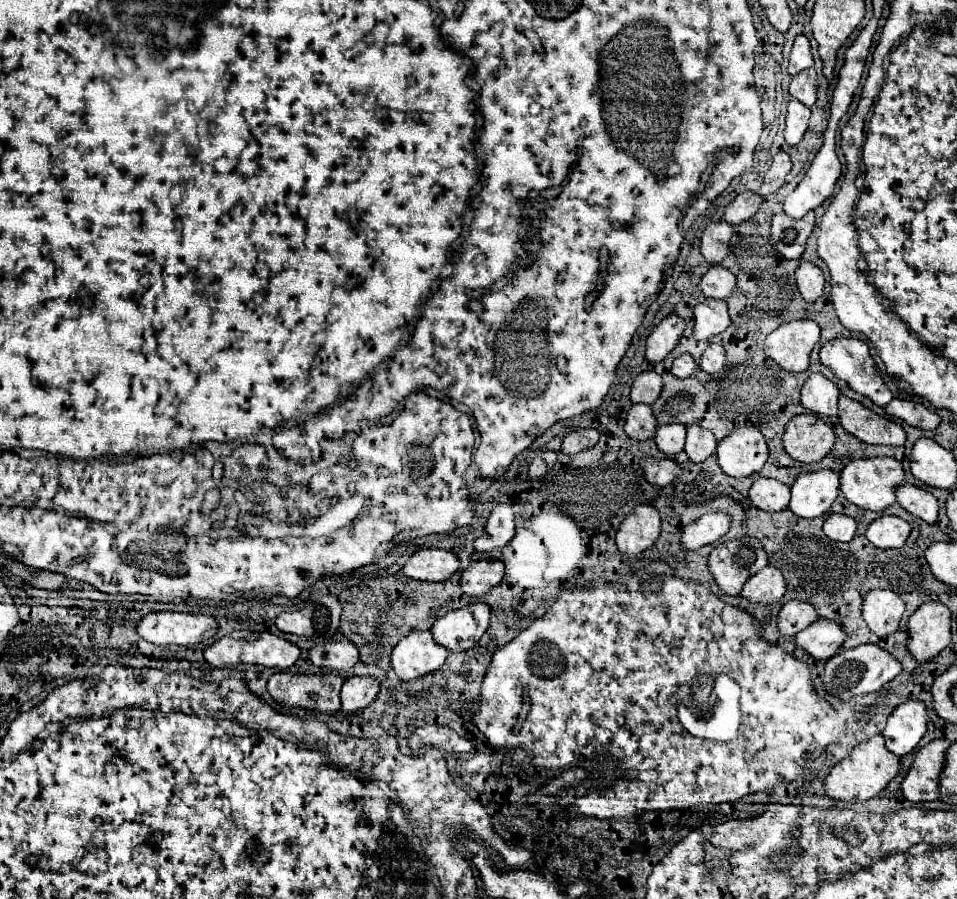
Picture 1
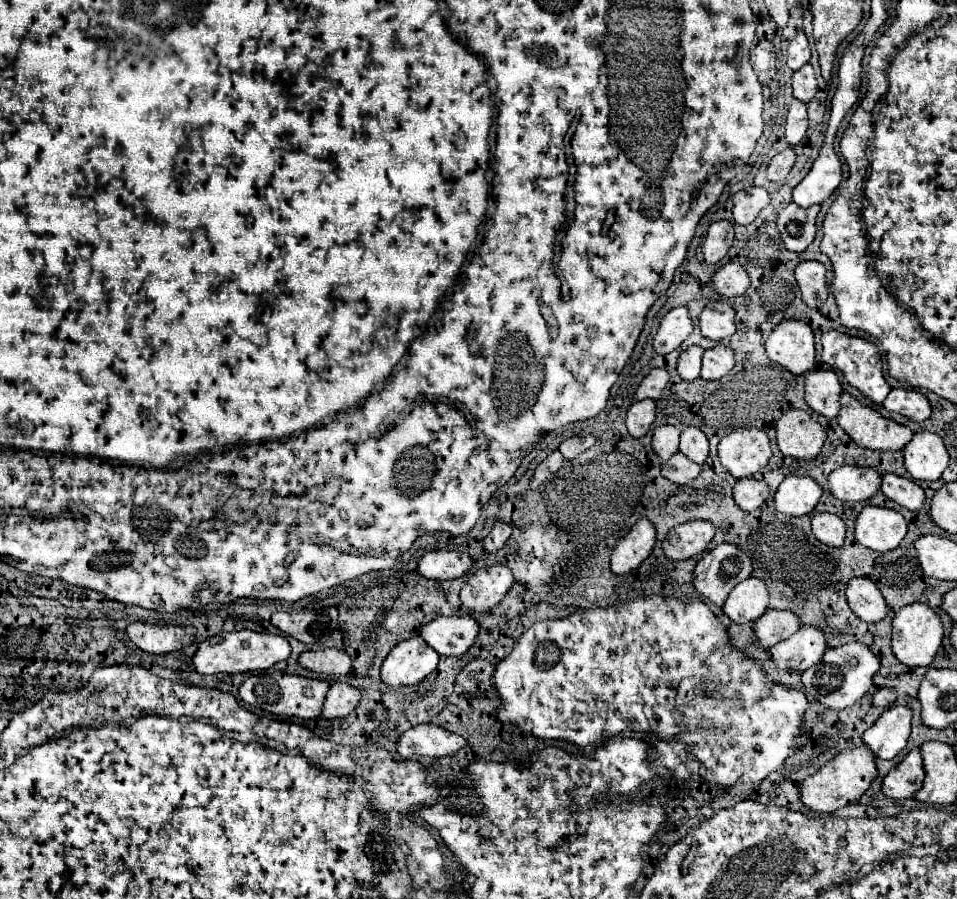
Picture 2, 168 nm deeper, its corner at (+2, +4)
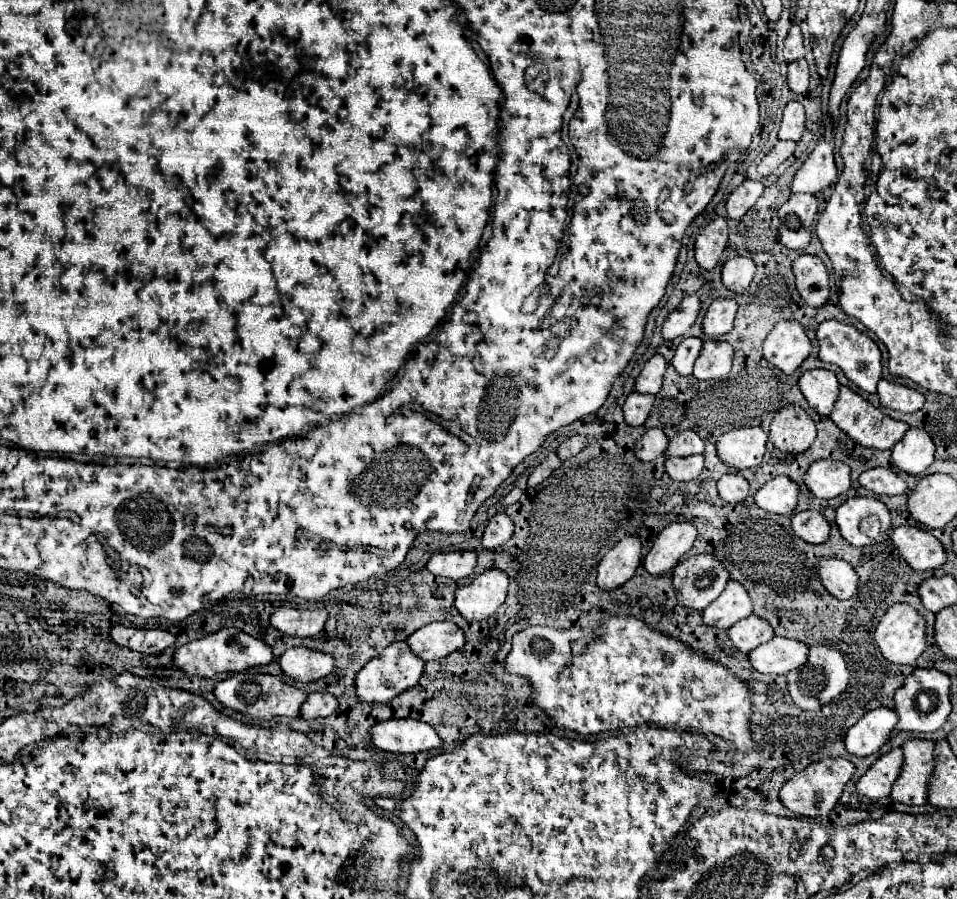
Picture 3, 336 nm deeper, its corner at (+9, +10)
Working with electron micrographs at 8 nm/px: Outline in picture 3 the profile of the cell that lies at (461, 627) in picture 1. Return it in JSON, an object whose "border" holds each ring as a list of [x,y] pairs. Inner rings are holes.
{"border":[[[440,620],[422,626],[406,642],[422,660],[440,660],[464,646],[464,632],[452,620]]]}

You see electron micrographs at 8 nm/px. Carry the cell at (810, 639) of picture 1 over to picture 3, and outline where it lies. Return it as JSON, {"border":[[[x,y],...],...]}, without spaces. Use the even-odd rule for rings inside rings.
{"border":[[[774,636],[748,654],[754,670],[762,674],[788,674],[808,660],[808,646],[794,638]]]}

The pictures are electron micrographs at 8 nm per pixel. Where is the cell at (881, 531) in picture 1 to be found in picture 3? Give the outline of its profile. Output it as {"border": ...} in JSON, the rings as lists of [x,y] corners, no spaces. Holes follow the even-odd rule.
{"border":[[[872,496],[848,498],[836,510],[836,524],[852,546],[868,546],[886,540],[890,526],[890,510]]]}

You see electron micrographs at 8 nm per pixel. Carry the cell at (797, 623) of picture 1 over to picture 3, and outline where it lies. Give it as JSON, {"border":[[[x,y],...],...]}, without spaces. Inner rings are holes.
{"border":[[[750,614],[746,618],[742,618],[742,622],[736,622],[730,630],[728,630],[730,640],[734,642],[734,646],[738,646],[738,650],[742,650],[744,654],[750,654],[756,646],[768,642],[774,636],[774,628],[770,626],[768,620]]]}

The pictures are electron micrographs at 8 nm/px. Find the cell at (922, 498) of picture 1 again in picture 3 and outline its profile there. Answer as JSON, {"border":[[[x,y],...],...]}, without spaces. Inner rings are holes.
{"border":[[[872,468],[860,474],[860,486],[872,490],[874,494],[908,494],[908,486],[890,468]]]}

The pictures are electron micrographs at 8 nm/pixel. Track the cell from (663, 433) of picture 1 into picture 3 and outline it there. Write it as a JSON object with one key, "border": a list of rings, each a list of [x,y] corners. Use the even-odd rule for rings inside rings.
{"border":[[[650,428],[646,430],[646,434],[636,442],[636,456],[644,462],[656,460],[658,456],[662,456],[668,450],[668,438],[664,434],[662,428]]]}

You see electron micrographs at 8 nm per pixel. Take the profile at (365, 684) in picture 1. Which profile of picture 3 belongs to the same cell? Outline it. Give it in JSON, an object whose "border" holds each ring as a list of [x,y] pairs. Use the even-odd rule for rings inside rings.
{"border":[[[312,692],[308,694],[306,702],[302,704],[302,718],[314,720],[314,718],[326,718],[338,708],[338,698],[330,692]]]}

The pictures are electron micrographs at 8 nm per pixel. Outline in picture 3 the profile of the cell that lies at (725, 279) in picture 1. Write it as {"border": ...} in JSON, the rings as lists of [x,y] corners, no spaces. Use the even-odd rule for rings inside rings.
{"border":[[[746,256],[730,258],[722,266],[722,284],[730,292],[742,294],[750,286],[754,272],[756,272],[756,266],[754,266],[752,258],[746,258]]]}

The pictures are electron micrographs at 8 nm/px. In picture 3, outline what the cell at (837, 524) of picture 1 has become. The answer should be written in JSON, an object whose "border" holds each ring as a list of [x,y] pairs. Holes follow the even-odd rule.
{"border":[[[806,510],[794,514],[792,530],[810,544],[822,544],[830,538],[830,522],[818,510]]]}

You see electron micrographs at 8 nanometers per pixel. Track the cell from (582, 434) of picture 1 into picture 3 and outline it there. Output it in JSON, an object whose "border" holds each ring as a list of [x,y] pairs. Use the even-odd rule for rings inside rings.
{"border":[[[574,434],[574,436],[566,438],[566,440],[558,446],[558,456],[560,456],[560,460],[566,460],[566,458],[570,458],[570,456],[576,456],[584,446],[586,446],[586,436]]]}

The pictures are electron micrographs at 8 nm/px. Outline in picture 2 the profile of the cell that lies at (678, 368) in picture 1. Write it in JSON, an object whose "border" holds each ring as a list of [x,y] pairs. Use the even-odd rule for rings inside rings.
{"border":[[[689,346],[687,350],[681,352],[679,362],[677,362],[677,370],[679,370],[679,376],[683,380],[695,380],[695,378],[699,378],[701,356],[703,356],[703,348],[701,346]]]}

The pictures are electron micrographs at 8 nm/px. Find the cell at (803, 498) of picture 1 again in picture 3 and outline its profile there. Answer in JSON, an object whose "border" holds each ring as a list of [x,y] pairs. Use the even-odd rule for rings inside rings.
{"border":[[[776,476],[754,494],[754,500],[760,508],[768,512],[790,514],[796,508],[798,496],[800,496],[800,486],[792,478]]]}

